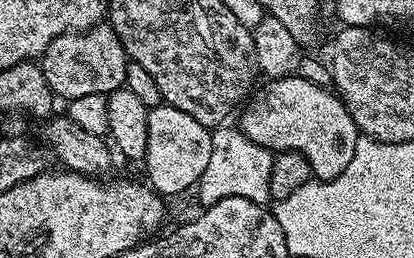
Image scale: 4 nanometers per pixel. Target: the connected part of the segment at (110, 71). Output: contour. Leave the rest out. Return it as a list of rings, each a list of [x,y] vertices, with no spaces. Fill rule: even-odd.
[[[101,22],[85,32],[63,32],[50,46],[46,46],[42,57],[44,77],[49,87],[53,84],[116,84],[125,87],[124,79],[130,59],[116,30]]]

